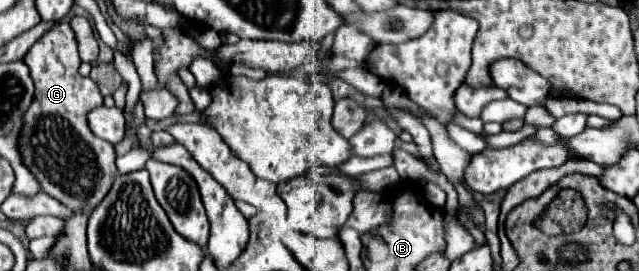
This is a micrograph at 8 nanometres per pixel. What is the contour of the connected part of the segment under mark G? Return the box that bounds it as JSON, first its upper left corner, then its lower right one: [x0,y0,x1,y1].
[19,22,117,214]

